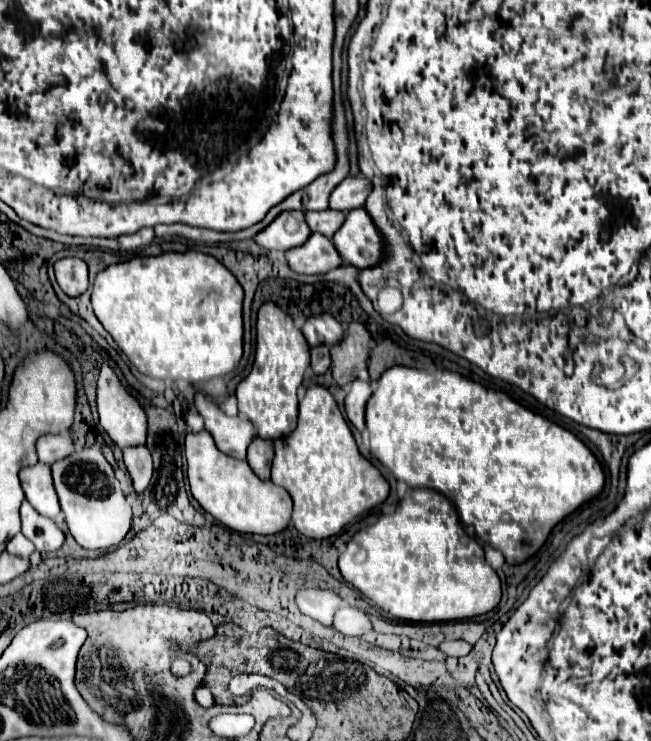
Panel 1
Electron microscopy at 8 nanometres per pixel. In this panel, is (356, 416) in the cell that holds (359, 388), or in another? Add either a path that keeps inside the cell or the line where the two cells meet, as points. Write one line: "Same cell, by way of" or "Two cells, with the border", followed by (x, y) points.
Same cell, by way of (358, 402)

